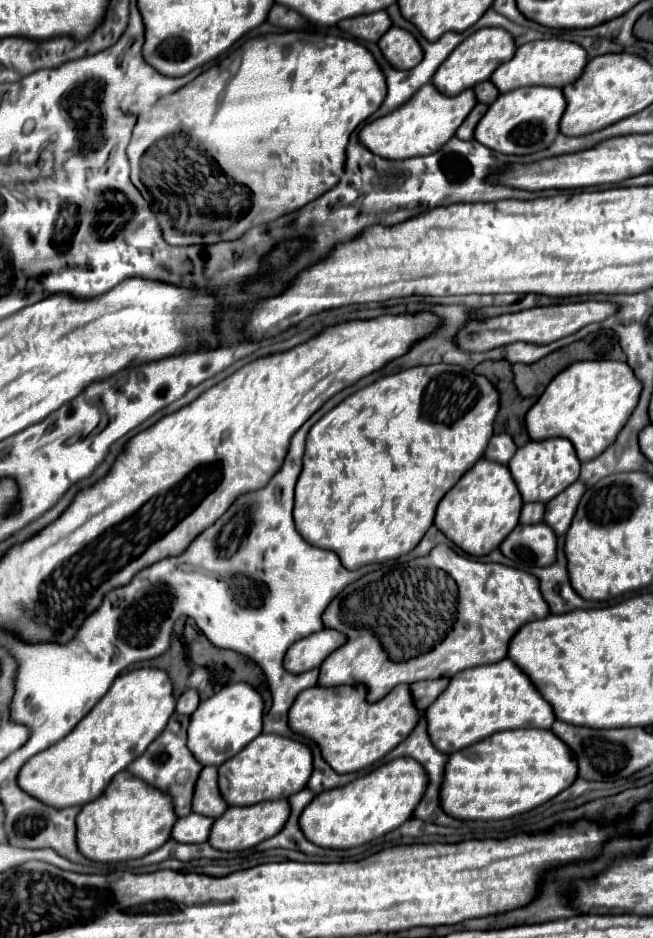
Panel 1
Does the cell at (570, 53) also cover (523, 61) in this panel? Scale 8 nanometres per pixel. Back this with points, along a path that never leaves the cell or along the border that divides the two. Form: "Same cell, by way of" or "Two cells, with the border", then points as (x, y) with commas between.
Same cell, by way of (547, 59)

